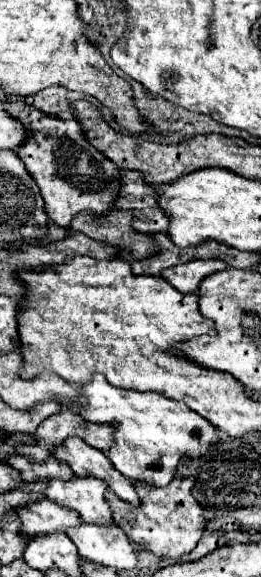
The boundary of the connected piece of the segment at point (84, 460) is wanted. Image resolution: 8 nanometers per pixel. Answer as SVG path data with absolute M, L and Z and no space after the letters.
M69 437L61 447L55 447L53 453L55 453L55 459L69 465L77 477L95 477L95 479L107 481L109 489L113 489L117 497L131 503L133 507L141 505L141 499L135 491L133 481L127 481L127 477L123 477L111 465L109 457L103 451L87 445L77 437Z

